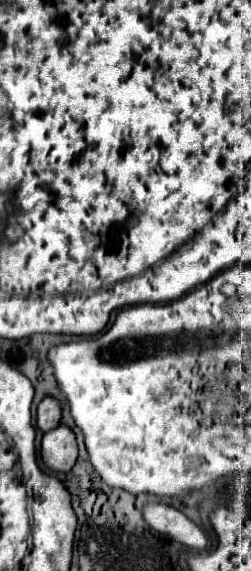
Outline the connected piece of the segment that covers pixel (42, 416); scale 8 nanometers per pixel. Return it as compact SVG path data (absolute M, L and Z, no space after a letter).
M45 396L37 406L37 426L43 432L57 428L61 422L61 406L59 400L53 396Z

